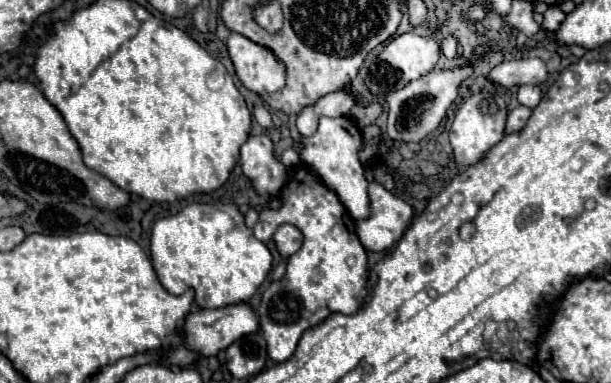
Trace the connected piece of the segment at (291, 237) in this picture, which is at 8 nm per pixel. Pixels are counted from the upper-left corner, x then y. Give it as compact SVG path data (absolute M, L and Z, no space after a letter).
M286 223L286 225L280 225L274 233L274 241L276 241L276 247L280 251L282 257L290 257L292 253L296 253L302 245L302 233L298 227Z

